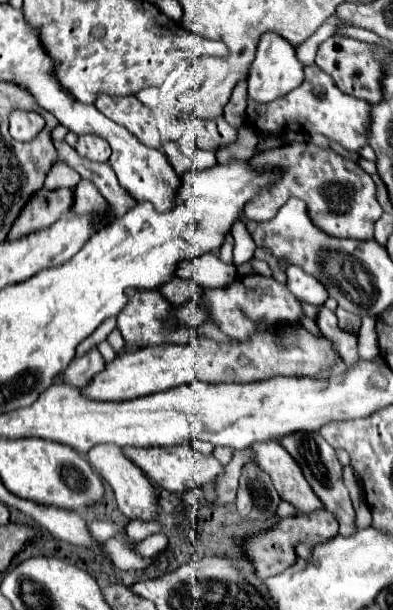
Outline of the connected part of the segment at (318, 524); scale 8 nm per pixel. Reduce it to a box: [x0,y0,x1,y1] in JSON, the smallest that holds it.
[247,508,339,580]

